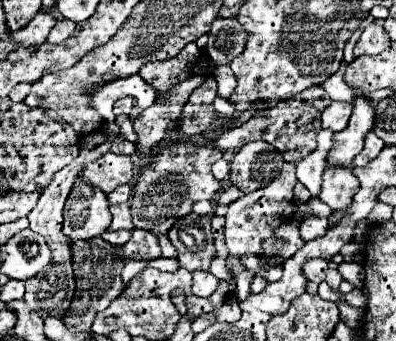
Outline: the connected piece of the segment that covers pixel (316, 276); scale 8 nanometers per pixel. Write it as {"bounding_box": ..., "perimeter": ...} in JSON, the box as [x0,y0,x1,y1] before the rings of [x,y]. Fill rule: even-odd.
{"bounding_box":[304,258,328,284],"perimeter":[[[320,258],[308,260],[304,264],[304,276],[306,276],[306,280],[312,280],[316,284],[320,284],[326,278],[326,270],[328,270],[328,262],[320,260]]]}

